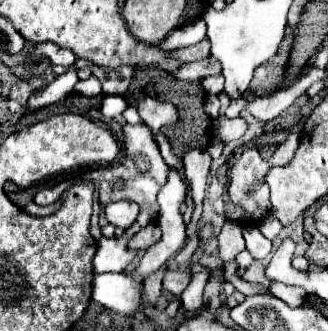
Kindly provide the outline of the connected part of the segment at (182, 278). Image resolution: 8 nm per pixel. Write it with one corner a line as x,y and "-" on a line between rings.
169,268
163,272
163,288
175,296
181,296
189,280
191,280
189,272
171,272

